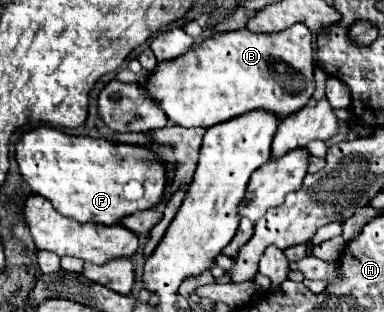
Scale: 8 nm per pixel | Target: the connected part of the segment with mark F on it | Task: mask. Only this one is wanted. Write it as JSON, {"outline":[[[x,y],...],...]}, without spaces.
{"outline":[[[41,126],[17,142],[17,164],[35,194],[47,198],[61,214],[77,222],[103,226],[157,206],[165,192],[165,160],[135,144],[113,144],[103,138],[73,136]]]}

